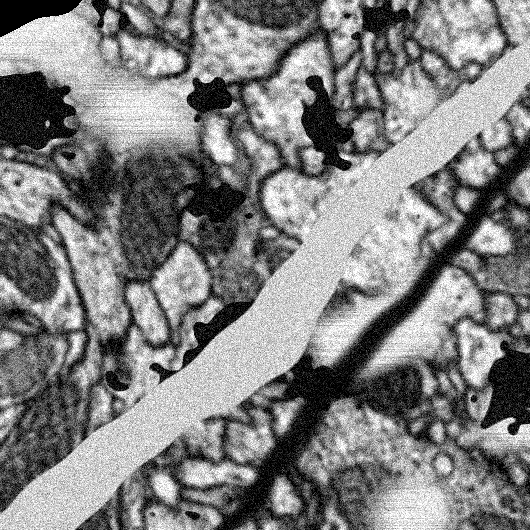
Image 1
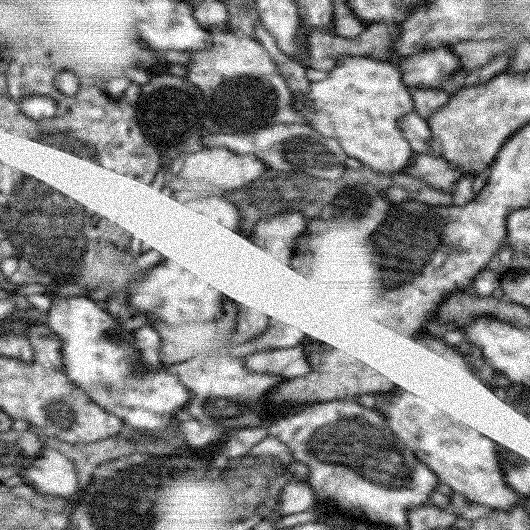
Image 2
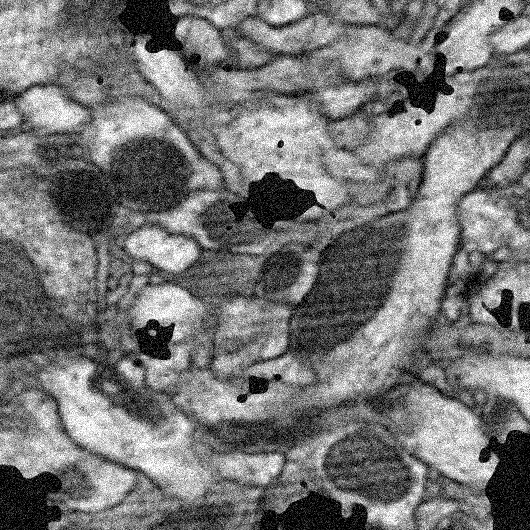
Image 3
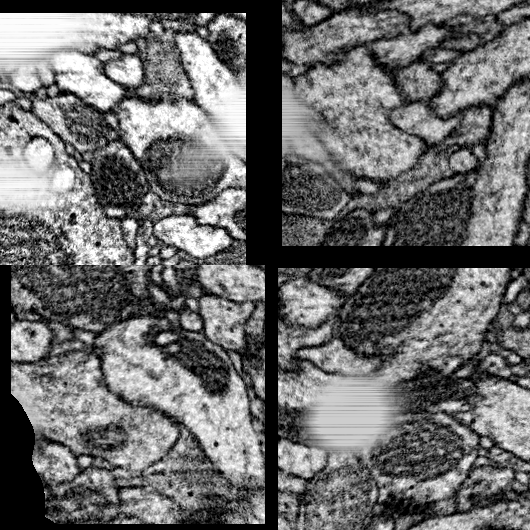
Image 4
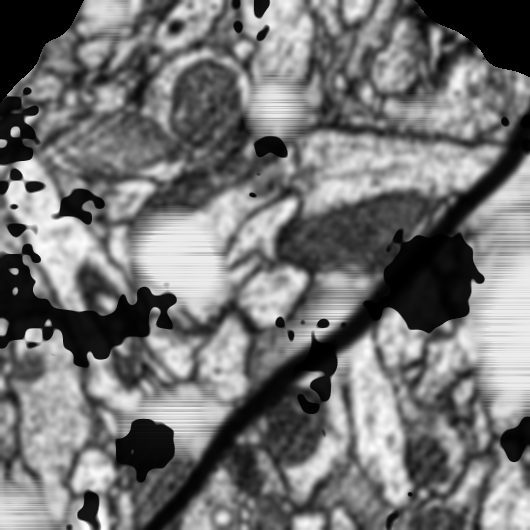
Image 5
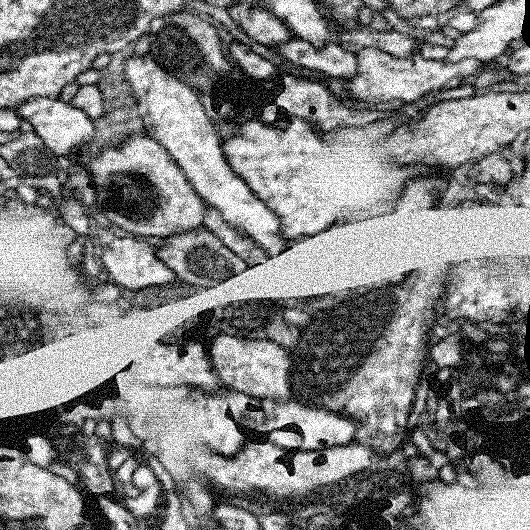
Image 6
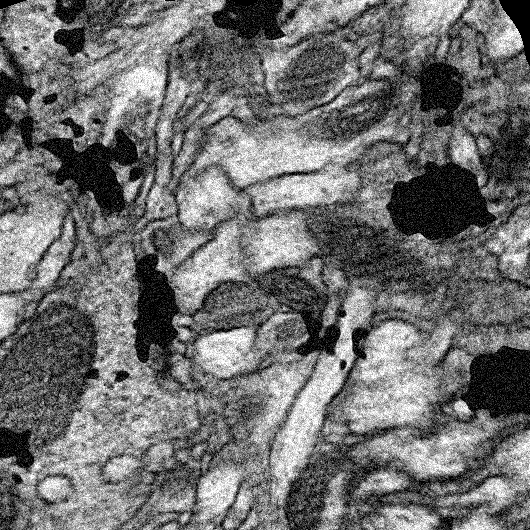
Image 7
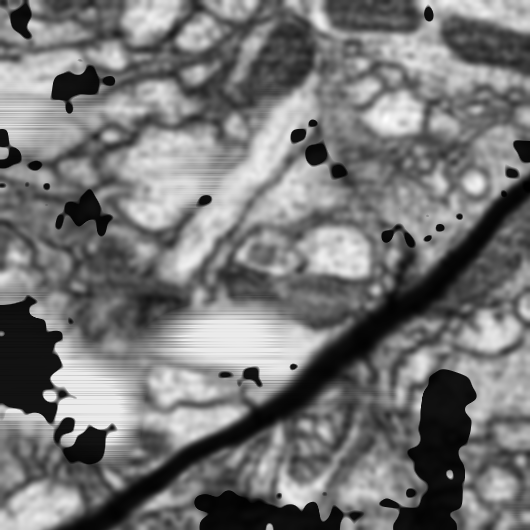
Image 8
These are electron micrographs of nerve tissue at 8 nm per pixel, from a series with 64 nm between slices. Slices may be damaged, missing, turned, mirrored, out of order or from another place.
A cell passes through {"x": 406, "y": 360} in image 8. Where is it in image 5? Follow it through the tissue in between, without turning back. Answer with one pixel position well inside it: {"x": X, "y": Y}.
{"x": 107, "y": 416}

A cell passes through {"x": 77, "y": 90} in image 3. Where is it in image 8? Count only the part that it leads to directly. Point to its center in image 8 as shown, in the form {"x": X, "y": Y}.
{"x": 359, "y": 91}

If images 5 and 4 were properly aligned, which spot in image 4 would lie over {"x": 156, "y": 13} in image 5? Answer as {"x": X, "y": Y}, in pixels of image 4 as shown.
{"x": 473, "y": 521}

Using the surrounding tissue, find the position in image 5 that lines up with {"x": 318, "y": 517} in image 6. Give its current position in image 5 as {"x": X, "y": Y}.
{"x": 214, "y": 149}

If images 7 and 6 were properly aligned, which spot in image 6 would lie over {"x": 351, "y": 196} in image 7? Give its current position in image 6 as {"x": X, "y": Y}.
{"x": 356, "y": 405}

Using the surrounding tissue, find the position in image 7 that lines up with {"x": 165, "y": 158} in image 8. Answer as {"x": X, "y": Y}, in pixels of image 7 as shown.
{"x": 398, "y": 392}

